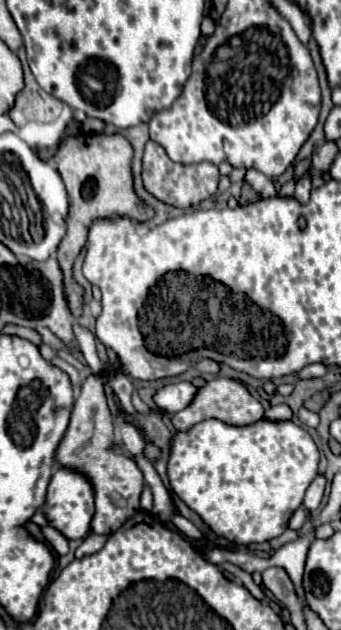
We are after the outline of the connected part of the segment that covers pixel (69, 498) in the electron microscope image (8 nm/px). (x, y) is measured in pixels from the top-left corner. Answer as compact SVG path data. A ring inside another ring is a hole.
M56 466L50 486L48 486L48 496L46 496L46 516L54 528L58 528L66 538L70 540L82 540L90 534L92 518L94 518L94 486L90 478L74 468L66 466Z

